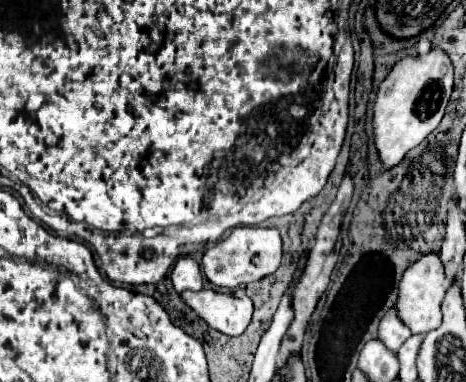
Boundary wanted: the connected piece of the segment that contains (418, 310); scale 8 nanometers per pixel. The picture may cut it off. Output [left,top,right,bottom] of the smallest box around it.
[397,252,447,334]

